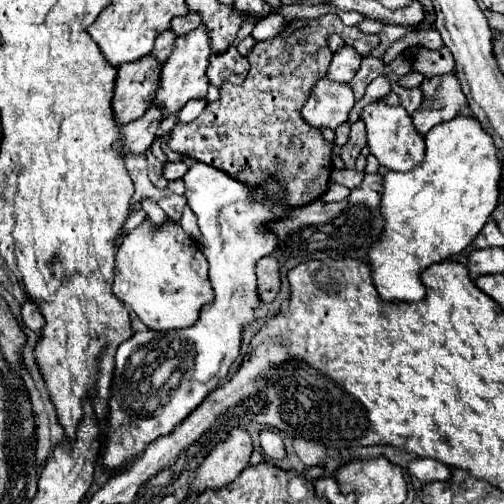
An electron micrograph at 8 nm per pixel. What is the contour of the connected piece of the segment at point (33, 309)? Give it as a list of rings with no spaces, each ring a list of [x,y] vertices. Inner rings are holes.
[[[29,300],[29,302],[23,304],[21,314],[23,314],[23,322],[25,322],[25,326],[27,326],[29,330],[39,332],[39,330],[45,326],[45,324],[43,324],[43,322],[45,322],[45,320],[43,320],[43,314],[41,314],[39,306],[33,304],[33,300]]]

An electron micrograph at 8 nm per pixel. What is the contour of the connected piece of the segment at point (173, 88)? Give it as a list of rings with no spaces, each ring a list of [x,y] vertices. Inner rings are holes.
[[[199,26],[197,30],[191,30],[185,36],[179,36],[173,44],[173,52],[169,54],[169,58],[165,60],[163,68],[161,68],[161,80],[153,104],[163,112],[163,118],[167,118],[169,114],[179,112],[189,100],[197,100],[203,98],[209,82],[205,78],[205,70],[209,64],[209,46],[207,46],[207,30],[203,26]]]

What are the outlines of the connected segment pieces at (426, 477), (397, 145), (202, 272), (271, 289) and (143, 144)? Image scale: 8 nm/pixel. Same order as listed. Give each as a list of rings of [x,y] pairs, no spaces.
[[[415,458],[407,464],[407,472],[421,480],[423,484],[435,482],[435,480],[449,480],[449,466],[439,464],[437,460],[427,458]]]
[[[373,100],[361,110],[361,120],[365,122],[367,144],[371,148],[371,154],[379,160],[381,166],[387,166],[389,170],[397,170],[397,172],[407,172],[423,160],[425,154],[423,136],[415,130],[403,106],[389,106],[381,100]]]
[[[141,222],[123,238],[117,250],[113,292],[121,302],[131,306],[149,330],[167,332],[189,328],[197,322],[201,308],[213,302],[209,262],[197,242],[179,224],[167,222],[163,228],[151,228],[151,224]]]
[[[267,256],[263,260],[259,260],[257,264],[257,280],[259,280],[259,296],[265,304],[273,302],[279,294],[281,288],[281,264],[277,262],[277,258]]]
[[[149,108],[143,118],[121,126],[121,138],[123,138],[123,154],[145,154],[151,142],[155,140],[159,128],[159,112],[155,108]]]

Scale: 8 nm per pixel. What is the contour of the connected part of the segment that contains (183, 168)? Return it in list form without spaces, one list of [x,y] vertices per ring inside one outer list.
[[[183,160],[181,162],[167,162],[163,172],[165,172],[167,180],[177,180],[177,178],[181,178],[187,172],[187,164]]]

